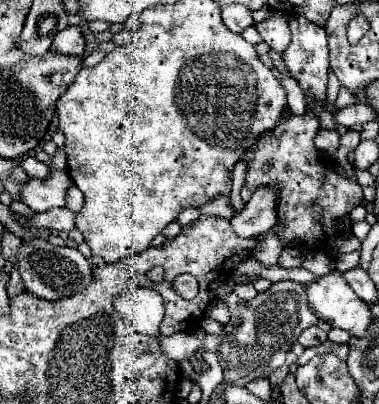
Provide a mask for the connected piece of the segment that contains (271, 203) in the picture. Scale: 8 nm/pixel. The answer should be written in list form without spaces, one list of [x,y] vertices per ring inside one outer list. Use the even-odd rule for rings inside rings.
[[[260,187],[246,203],[246,207],[230,219],[236,235],[250,239],[270,231],[276,223],[276,201],[278,191],[274,187]]]

